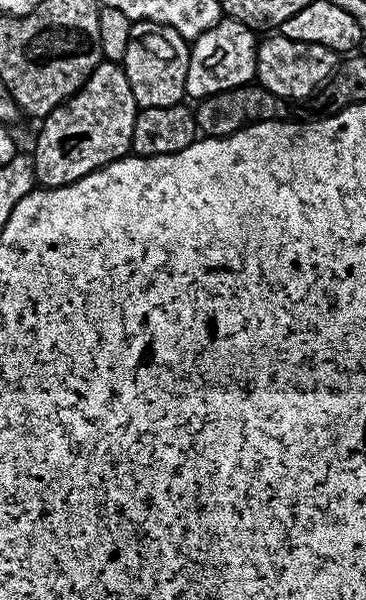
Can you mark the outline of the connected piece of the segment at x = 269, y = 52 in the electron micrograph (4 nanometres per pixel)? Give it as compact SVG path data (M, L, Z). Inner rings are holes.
M272 33L257 42L255 82L283 99L289 101L304 99L307 95L314 94L320 86L323 88L332 76L337 74L336 59L337 52L326 49L326 45L290 41L290 37Z

